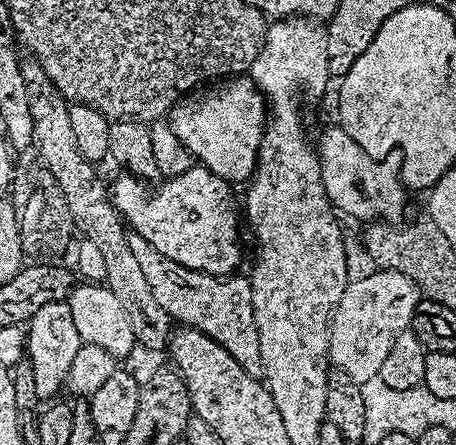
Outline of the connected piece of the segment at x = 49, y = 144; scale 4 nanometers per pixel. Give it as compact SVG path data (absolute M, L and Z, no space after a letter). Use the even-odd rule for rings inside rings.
M25 62L22 66L22 77L26 84L26 99L30 106L31 120L34 121L34 143L38 149L43 166L50 169L54 179L58 182L58 190L64 194L66 205L70 209L70 217L74 221L77 232L83 238L94 242L96 248L103 254L106 264L106 275L103 282L118 297L118 301L130 317L130 329L134 329L137 344L148 351L160 351L169 346L174 334L174 320L158 305L154 292L142 273L142 268L134 253L130 253L126 224L120 217L120 212L112 204L112 197L106 183L100 180L97 168L78 149L74 142L74 129L70 125L68 100L57 93L56 87L39 63Z

